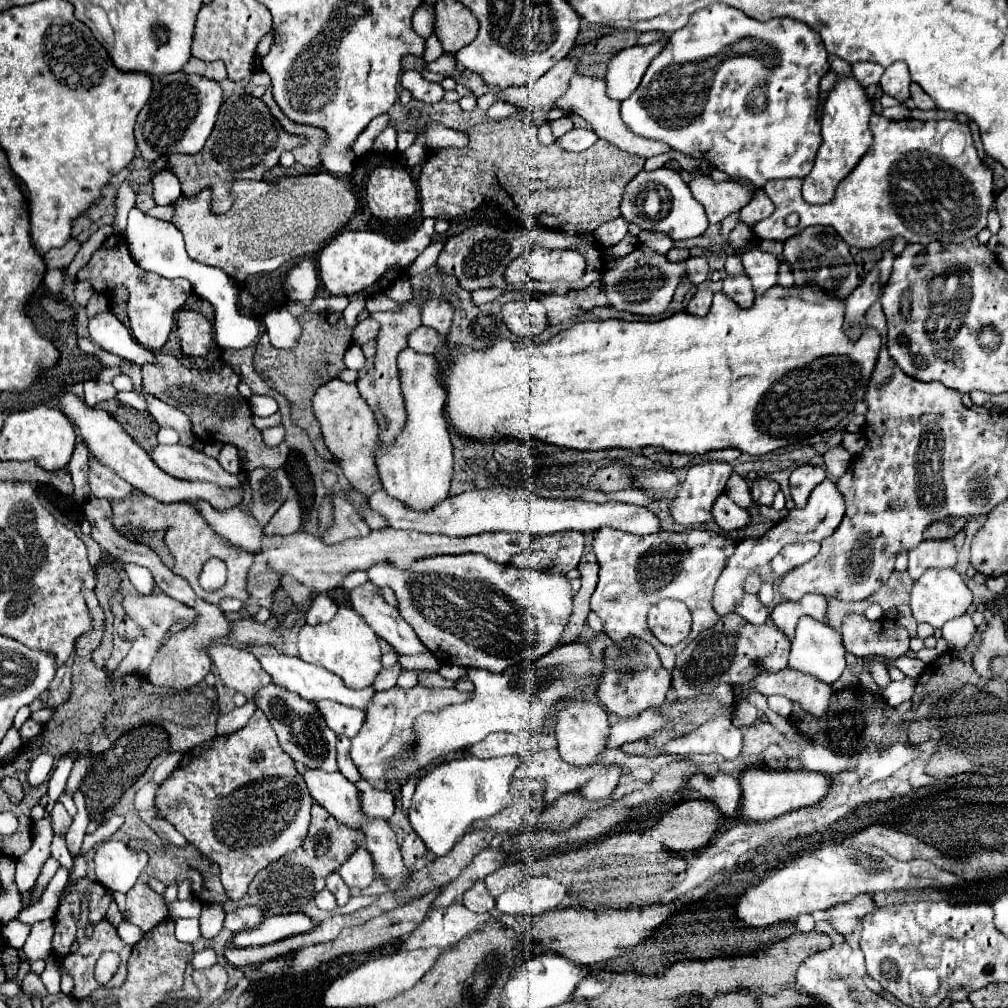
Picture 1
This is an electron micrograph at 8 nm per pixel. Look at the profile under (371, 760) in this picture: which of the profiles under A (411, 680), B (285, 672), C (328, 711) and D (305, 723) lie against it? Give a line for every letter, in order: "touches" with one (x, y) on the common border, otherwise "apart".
A: touches (407, 690)
B: touches (368, 701)
C: touches (362, 724)
D: touches (353, 761)

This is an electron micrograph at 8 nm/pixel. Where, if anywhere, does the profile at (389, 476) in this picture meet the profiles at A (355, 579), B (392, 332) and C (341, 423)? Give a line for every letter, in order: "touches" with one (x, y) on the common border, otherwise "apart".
A: apart
B: touches (403, 401)
C: touches (378, 473)

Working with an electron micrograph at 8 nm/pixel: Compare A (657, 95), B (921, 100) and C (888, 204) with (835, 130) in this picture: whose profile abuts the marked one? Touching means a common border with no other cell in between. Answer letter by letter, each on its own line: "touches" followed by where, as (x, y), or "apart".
A: touches (818, 150)
B: apart
C: touches (844, 177)

